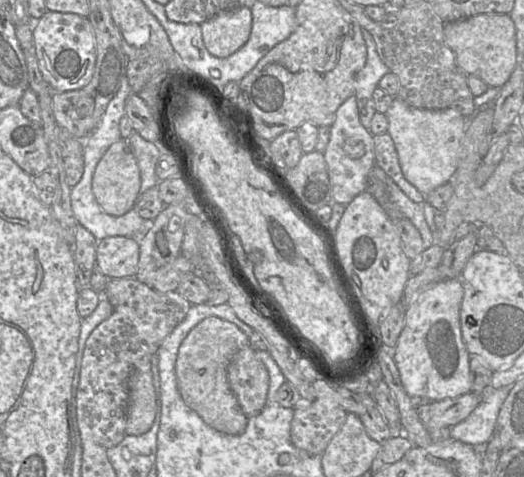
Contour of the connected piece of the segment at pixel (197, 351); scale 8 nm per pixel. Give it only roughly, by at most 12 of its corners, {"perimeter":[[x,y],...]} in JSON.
{"perimeter":[[210,316],[176,360],[185,404],[213,429],[248,423],[228,366],[249,337]]}

